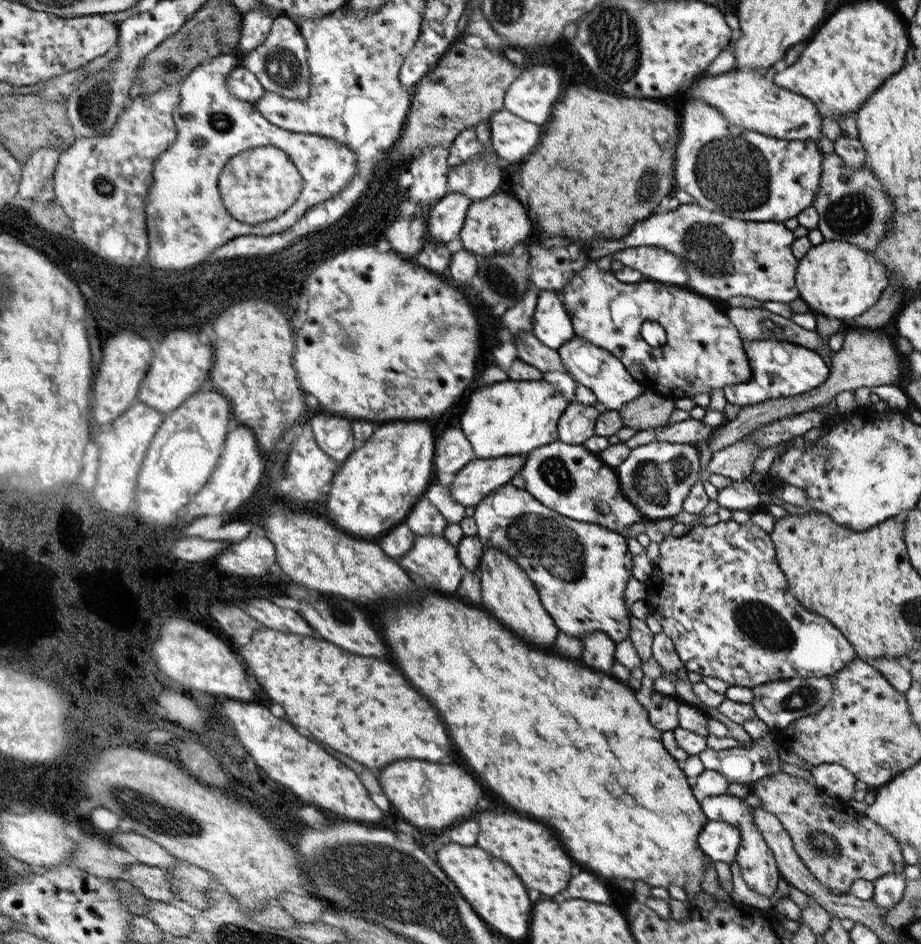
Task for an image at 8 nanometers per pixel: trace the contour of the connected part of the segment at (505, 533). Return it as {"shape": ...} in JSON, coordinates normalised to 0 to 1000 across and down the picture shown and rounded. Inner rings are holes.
{"shape":[[[548,513],[516,536],[514,550],[526,579],[539,579],[561,595],[584,626],[586,639],[602,661],[630,676],[634,661],[657,669],[668,681],[684,676],[679,624],[687,603],[681,569],[650,555],[610,547],[582,530],[571,518]]]}

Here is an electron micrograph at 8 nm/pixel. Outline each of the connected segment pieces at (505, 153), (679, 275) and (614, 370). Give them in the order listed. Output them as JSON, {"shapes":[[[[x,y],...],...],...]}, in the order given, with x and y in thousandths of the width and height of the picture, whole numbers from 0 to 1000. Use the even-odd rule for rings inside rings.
{"shapes":[[[[548,114],[536,119],[536,123],[530,127],[533,148],[531,155],[547,172],[562,172],[573,165],[588,144],[586,133],[555,121]]],[[[693,261],[673,264],[667,267],[666,275],[673,275],[678,282],[696,288],[700,297],[739,304],[745,304],[748,299],[748,292],[739,273],[721,263]]],[[[623,356],[605,369],[609,385],[616,390],[618,397],[626,405],[637,409],[648,419],[648,426],[656,428],[661,434],[672,434],[680,426],[688,424],[701,415],[687,398],[679,391],[672,379],[663,373],[645,367],[631,356]]]]}

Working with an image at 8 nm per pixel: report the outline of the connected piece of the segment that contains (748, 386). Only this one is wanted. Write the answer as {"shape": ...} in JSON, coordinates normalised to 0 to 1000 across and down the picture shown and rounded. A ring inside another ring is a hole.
{"shape":[[[807,360],[815,390],[815,401],[806,407],[786,409],[787,423],[802,431],[818,429],[831,424],[861,421],[893,409],[899,401],[901,389],[886,372],[848,360]]]}

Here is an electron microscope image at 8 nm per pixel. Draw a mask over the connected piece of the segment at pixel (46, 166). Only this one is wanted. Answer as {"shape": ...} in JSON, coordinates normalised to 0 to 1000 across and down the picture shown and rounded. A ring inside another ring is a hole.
{"shape":[[[48,155],[36,160],[28,171],[24,172],[21,208],[17,209],[37,210],[48,197],[48,193],[58,188],[65,162],[59,155]]]}

